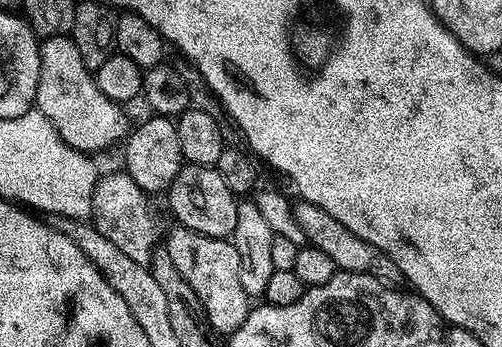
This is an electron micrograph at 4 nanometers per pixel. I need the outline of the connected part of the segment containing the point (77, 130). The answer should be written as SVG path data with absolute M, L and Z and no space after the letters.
M70 35L49 36L39 45L41 70L37 78L37 94L34 107L61 134L70 148L84 154L96 154L111 148L122 141L129 132L128 113L115 104L97 86L92 69L81 62L81 50L77 50Z

